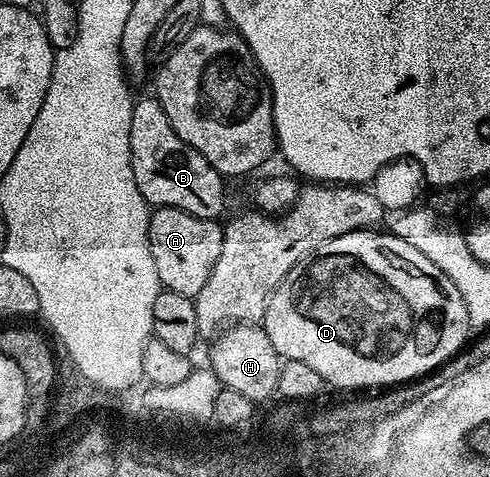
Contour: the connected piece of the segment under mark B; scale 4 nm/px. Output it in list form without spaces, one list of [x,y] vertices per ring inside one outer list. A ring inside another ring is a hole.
[[[138,99],[131,114],[131,170],[135,174],[135,186],[143,194],[146,204],[157,208],[175,207],[203,220],[218,219],[225,208],[226,181],[217,173],[215,166],[199,154],[187,142],[175,134],[163,106],[155,99]]]

